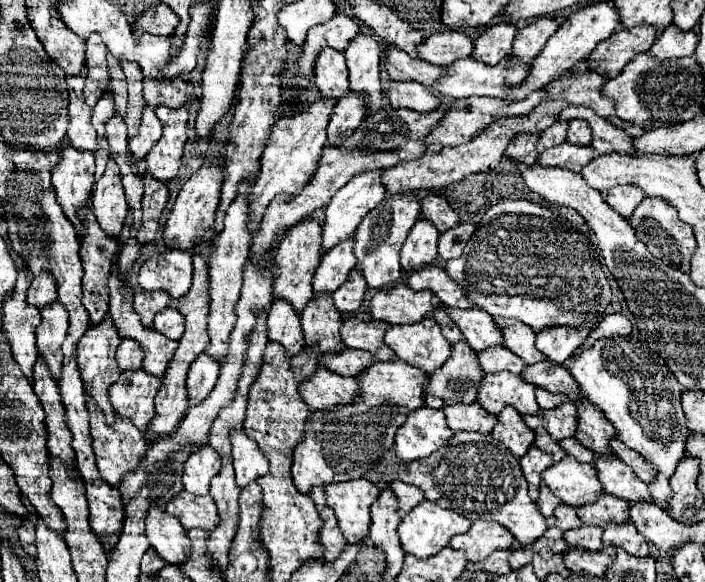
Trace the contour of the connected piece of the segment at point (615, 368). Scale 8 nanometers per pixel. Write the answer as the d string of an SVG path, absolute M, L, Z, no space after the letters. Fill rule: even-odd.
M639 334L635 338L597 340L593 346L581 350L579 356L571 356L565 366L577 380L585 398L595 404L615 426L621 442L659 468L659 476L649 484L649 492L655 504L665 508L667 498L671 496L669 478L683 456L687 438L681 388L665 360L657 352L651 352L647 340L643 340ZM657 368L661 368L659 374L655 374Z

